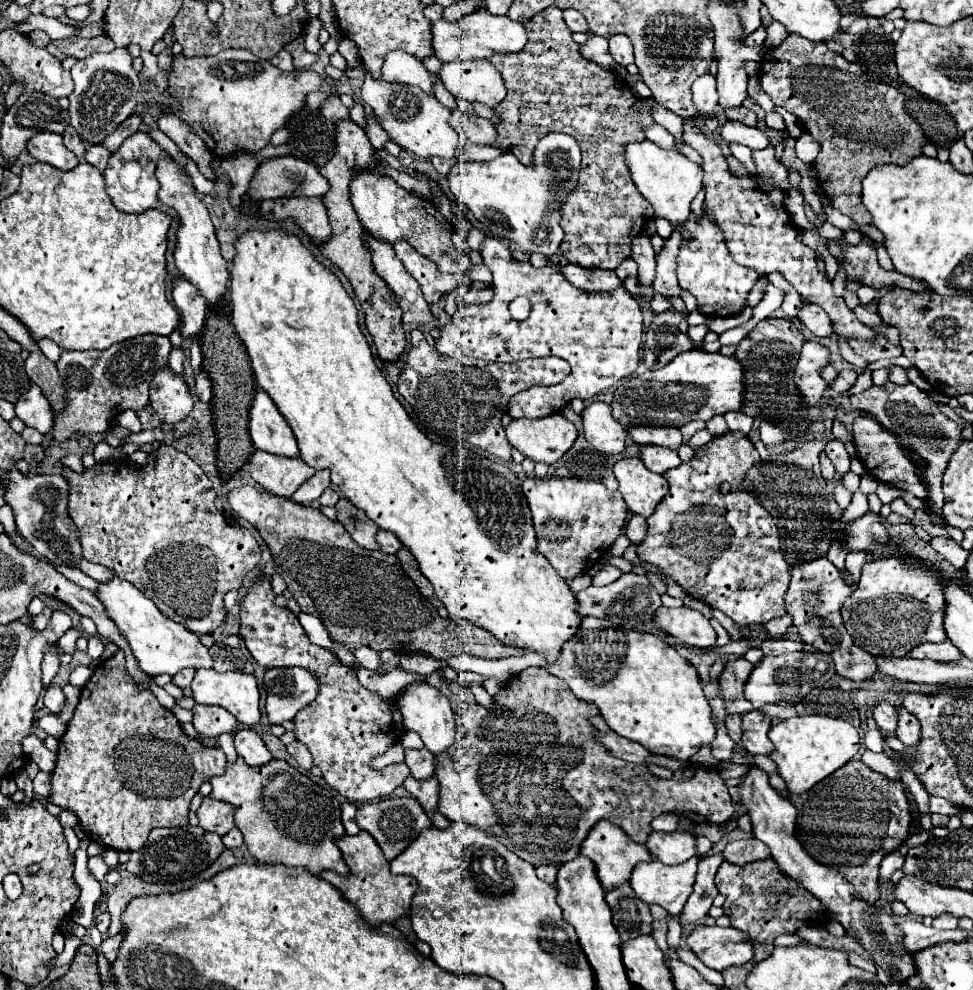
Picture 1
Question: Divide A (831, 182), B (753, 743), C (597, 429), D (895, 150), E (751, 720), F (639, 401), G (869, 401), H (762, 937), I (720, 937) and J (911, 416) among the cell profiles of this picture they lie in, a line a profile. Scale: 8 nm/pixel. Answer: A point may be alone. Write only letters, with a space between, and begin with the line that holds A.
A D
B E
C
F
G J
H
I

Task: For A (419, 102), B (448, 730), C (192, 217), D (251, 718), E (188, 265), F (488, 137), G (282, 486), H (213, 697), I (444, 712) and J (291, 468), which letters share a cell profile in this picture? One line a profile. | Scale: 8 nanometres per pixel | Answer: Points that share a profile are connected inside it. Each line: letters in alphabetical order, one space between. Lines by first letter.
A
B I
C E
D H
F
G J

